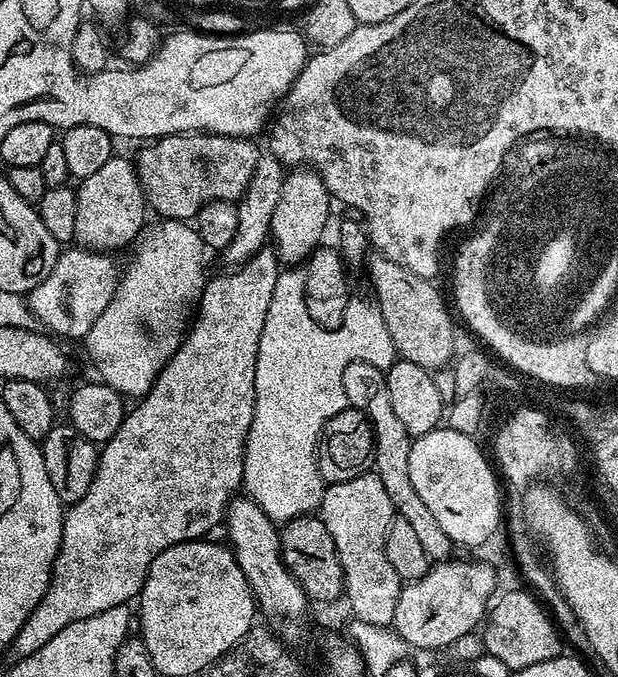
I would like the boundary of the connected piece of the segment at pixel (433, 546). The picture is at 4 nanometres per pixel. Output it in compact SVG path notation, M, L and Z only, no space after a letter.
M355 360L342 370L342 386L346 390L349 408L357 408L372 424L372 438L374 451L372 464L381 464L384 468L377 467L375 474L382 478L382 486L386 486L386 494L390 494L395 515L406 518L415 529L419 537L419 545L432 562L443 562L453 555L454 545L452 539L442 530L442 525L434 519L434 514L418 498L418 490L414 490L414 482L410 482L410 446L414 437L402 426L401 420L394 414L394 406L390 403L390 390L385 369L370 366L370 362Z

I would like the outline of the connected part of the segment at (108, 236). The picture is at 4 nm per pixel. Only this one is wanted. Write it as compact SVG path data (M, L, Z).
M114 154L110 162L105 162L97 172L90 174L90 178L79 181L75 189L78 202L78 218L74 218L74 230L76 231L75 243L94 252L115 253L115 248L124 248L133 243L143 233L146 227L144 212L146 213L146 201L144 191L140 185L140 179L136 176L136 166L131 159L123 160L120 154Z

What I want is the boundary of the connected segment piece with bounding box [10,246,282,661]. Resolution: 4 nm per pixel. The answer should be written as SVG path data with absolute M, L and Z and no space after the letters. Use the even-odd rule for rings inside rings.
M265 246L258 249L245 264L235 265L232 272L224 272L207 281L203 292L198 297L200 309L196 312L196 321L191 321L186 335L181 339L172 357L164 364L164 369L156 375L156 381L152 383L152 389L139 401L136 409L125 415L122 426L113 434L99 449L100 457L96 463L96 473L90 482L90 490L78 498L78 502L67 505L62 526L62 538L60 549L56 555L56 561L52 563L52 582L49 584L46 594L34 606L34 610L28 616L28 620L18 630L10 649L13 661L26 658L34 654L34 650L42 650L58 630L66 630L70 622L82 622L82 618L94 618L94 614L102 614L102 610L110 610L114 606L122 606L135 601L144 589L144 583L150 570L150 562L158 558L162 550L166 550L175 544L181 544L183 540L199 540L209 535L211 528L216 528L225 523L228 505L232 503L234 494L241 491L244 482L244 441L248 439L248 432L254 422L254 370L258 358L258 342L262 342L262 326L266 326L266 310L270 310L270 298L274 298L274 286L278 282L282 265L276 249Z

